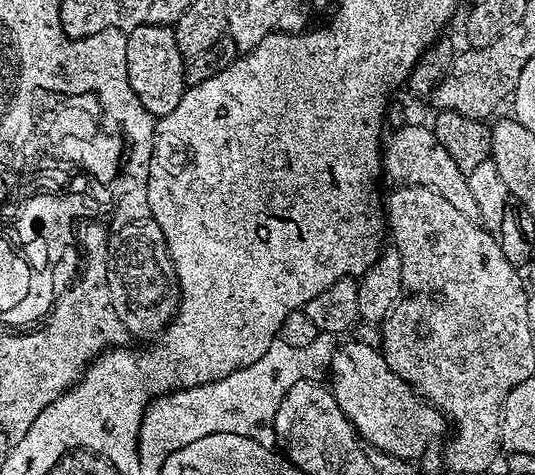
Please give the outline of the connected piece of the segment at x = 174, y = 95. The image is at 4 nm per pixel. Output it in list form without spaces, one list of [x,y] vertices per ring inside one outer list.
[[[139,25],[125,36],[127,41],[127,77],[131,89],[135,89],[135,97],[139,97],[141,107],[156,117],[171,113],[175,105],[183,97],[186,85],[184,69],[187,60],[179,53],[179,45],[175,45],[175,33],[172,26]]]

